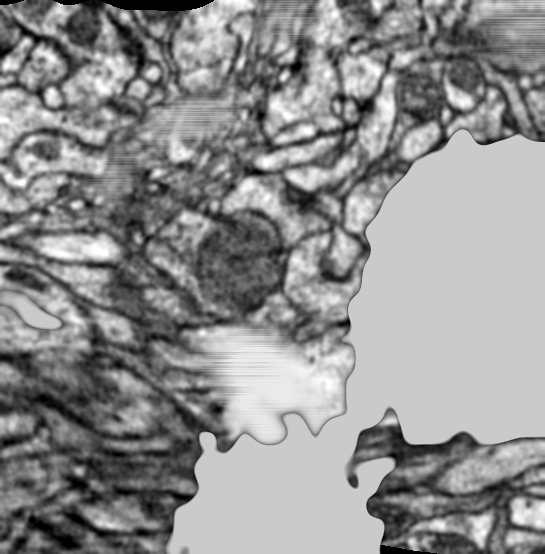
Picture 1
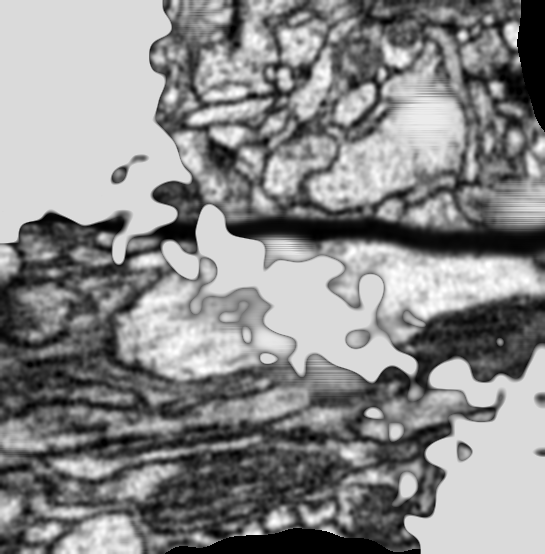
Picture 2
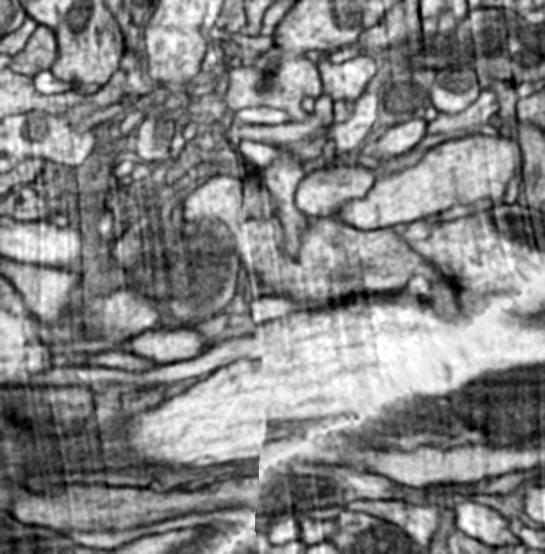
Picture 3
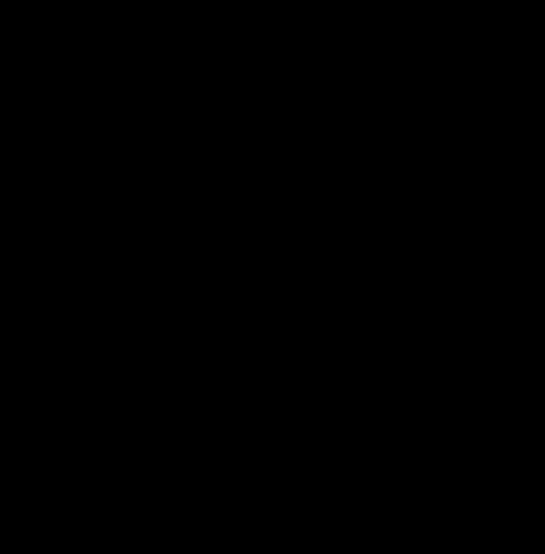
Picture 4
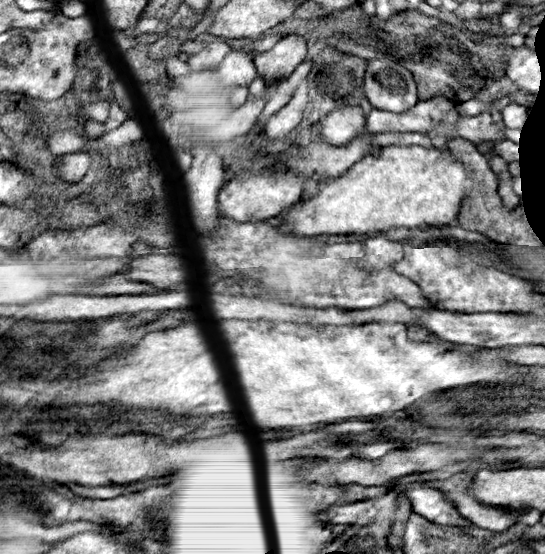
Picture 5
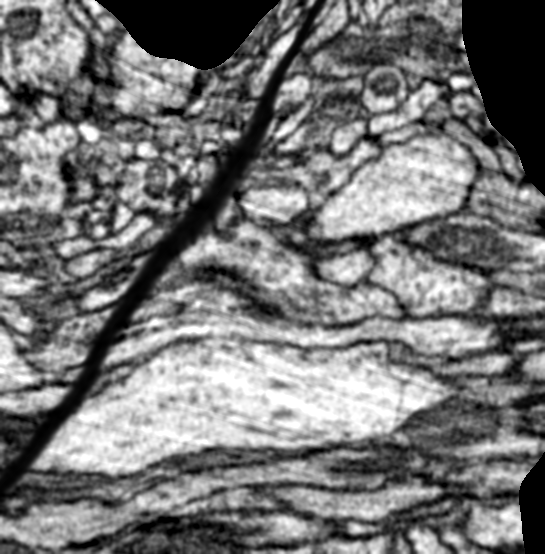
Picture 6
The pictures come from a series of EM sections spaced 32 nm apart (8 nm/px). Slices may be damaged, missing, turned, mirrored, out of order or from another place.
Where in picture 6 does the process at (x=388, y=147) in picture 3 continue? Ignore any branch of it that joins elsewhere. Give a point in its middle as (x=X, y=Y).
(x=344, y=139)

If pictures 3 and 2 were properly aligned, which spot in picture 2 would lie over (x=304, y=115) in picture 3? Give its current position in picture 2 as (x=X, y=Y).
(x=267, y=85)

